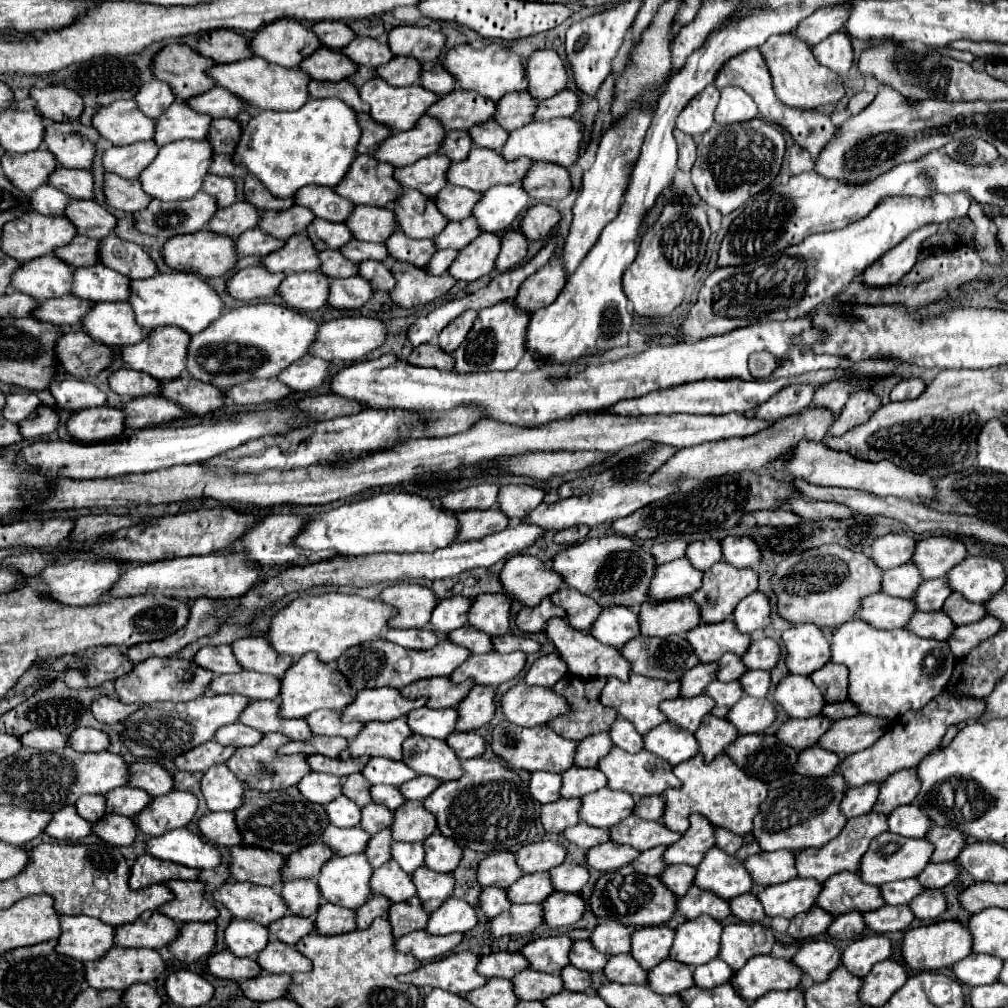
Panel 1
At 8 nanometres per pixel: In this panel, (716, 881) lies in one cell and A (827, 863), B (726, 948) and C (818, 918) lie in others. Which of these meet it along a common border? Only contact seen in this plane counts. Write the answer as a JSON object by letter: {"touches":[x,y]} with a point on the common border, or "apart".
{"A":"apart","B":"apart","C":"apart"}

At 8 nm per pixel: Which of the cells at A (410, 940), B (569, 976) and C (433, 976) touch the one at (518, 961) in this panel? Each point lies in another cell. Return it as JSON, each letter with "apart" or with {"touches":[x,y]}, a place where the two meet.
{"A":"apart","B":"apart","C":{"touches":[477,971]}}

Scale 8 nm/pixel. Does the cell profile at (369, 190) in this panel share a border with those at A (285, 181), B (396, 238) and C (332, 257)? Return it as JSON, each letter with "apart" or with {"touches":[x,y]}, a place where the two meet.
{"A":{"touches":[346,172]},"B":"apart","C":"apart"}

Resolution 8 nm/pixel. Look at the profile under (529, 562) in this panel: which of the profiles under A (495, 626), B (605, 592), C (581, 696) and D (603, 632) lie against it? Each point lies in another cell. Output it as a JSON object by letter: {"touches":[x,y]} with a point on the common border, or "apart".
{"A":{"touches":[506,595]},"B":{"touches":[556,573]},"C":"apart","D":"apart"}

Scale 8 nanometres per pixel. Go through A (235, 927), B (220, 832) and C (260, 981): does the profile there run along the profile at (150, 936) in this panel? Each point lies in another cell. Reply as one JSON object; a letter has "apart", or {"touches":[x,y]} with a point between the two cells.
{"A":"apart","B":"apart","C":"apart"}

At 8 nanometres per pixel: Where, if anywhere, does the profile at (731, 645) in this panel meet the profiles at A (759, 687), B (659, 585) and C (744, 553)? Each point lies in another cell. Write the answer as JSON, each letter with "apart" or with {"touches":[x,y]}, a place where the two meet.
{"A":"apart","B":"apart","C":"apart"}

